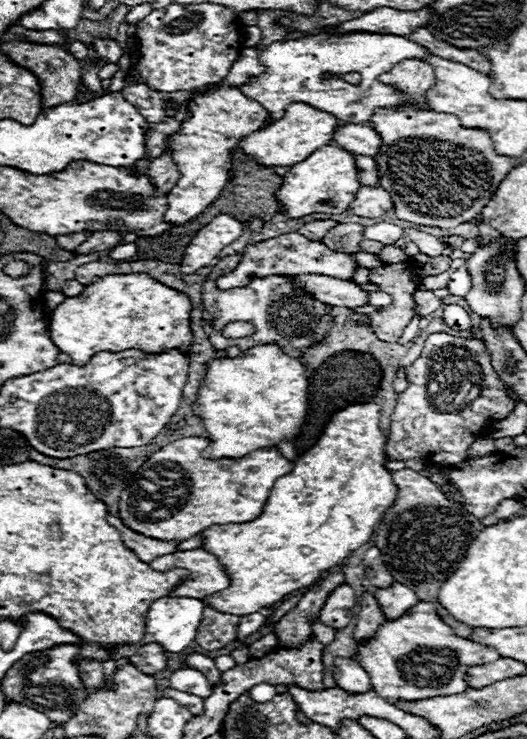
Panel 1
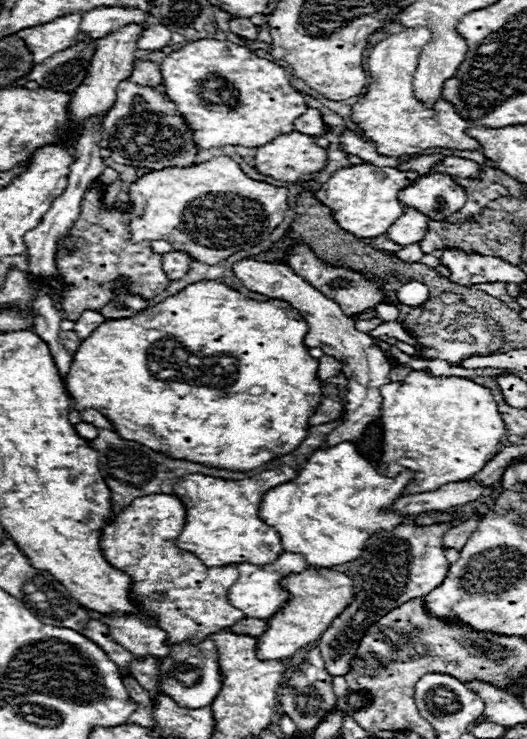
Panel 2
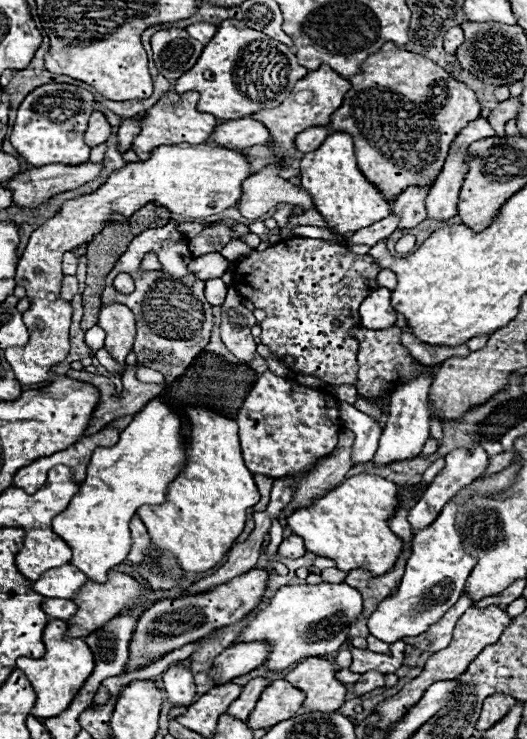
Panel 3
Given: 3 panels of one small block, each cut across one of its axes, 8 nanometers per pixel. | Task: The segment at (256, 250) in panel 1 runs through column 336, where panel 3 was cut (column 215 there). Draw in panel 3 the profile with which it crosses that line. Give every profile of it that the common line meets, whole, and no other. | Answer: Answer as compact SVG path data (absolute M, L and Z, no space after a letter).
M210 252L204 256L194 258L188 264L188 270L198 278L198 280L212 280L212 278L222 278L224 272L228 270L228 260L218 254L218 252Z

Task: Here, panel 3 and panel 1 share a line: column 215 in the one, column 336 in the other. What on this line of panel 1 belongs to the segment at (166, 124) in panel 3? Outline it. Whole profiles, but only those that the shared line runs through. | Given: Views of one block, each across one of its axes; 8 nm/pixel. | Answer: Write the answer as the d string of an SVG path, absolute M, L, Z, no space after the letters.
M296 102L296 104L288 106L286 116L282 120L272 122L270 128L262 128L262 132L252 132L250 136L246 136L246 140L242 140L242 144L240 144L240 148L264 166L294 166L302 160L306 160L320 146L330 144L334 130L342 124L344 122L338 120L336 116L324 114L322 110L318 110L314 106Z

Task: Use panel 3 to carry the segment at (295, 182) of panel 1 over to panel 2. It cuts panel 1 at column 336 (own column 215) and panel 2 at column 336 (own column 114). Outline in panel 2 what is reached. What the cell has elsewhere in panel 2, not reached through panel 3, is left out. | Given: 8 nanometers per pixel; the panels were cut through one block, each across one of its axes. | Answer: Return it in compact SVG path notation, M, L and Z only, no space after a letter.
M364 162L358 166L346 166L336 170L336 174L316 190L316 196L324 206L332 210L332 216L340 228L352 232L358 238L376 238L380 234L386 234L392 222L402 216L404 206L398 200L398 192L404 186L412 184L416 178L416 172L380 168Z

